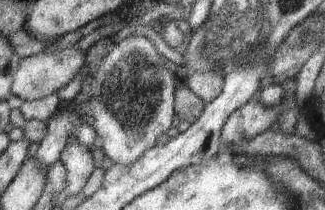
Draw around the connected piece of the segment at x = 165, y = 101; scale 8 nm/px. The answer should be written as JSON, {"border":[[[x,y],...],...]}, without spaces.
{"border":[[[131,35],[115,44],[94,72],[89,114],[94,118],[94,129],[103,141],[102,149],[107,164],[134,164],[148,150],[157,146],[160,136],[172,128],[176,112],[176,92],[181,83],[179,77],[166,68],[165,61],[148,38]]]}

